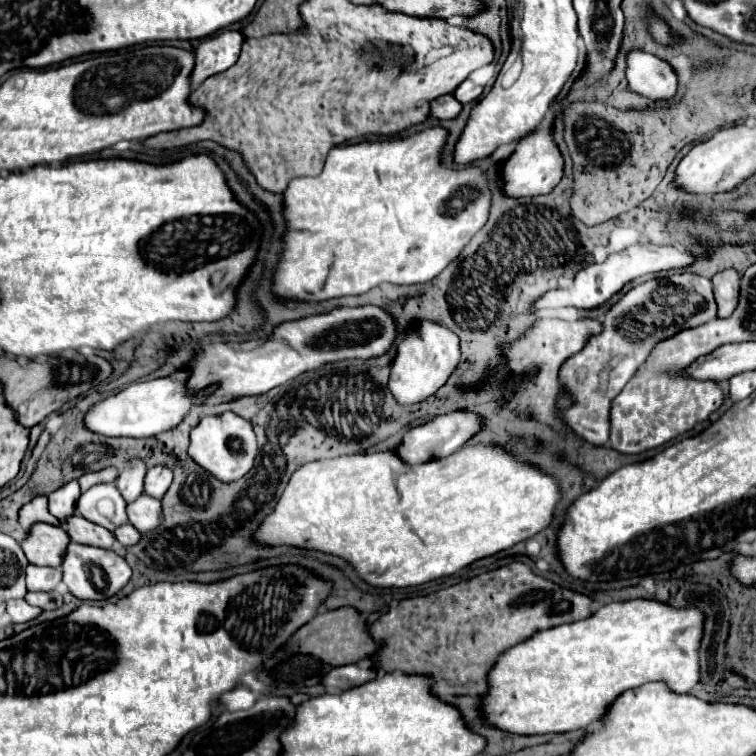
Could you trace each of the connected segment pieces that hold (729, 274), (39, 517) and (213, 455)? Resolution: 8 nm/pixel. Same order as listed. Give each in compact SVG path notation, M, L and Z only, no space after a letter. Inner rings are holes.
M726 269L712 279L714 283L714 297L718 303L718 317L728 317L738 303L740 291L740 277L734 269Z
M42 495L40 497L34 497L30 503L26 503L20 509L20 525L22 525L22 529L26 533L38 521L46 521L46 523L52 523L52 525L60 525L60 521L48 511L48 499L42 497Z
M222 413L216 417L204 417L190 433L190 457L206 471L210 471L222 483L234 483L242 479L254 465L256 459L256 435L250 421L236 413Z

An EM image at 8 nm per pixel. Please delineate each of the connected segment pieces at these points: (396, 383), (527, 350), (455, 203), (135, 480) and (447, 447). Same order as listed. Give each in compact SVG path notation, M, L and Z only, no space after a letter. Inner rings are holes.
M434 321L418 323L418 333L408 333L406 339L398 345L396 359L390 365L388 389L400 405L416 405L432 397L456 371L460 363L460 345L458 337L444 325Z
M540 319L526 335L522 335L516 343L506 347L508 357L508 369L514 373L524 373L526 369L538 369L536 379L526 385L516 399L512 401L514 407L520 411L530 409L532 415L548 425L554 427L566 427L566 423L558 415L558 397L560 397L560 383L558 383L558 369L560 365L574 353L578 353L590 335L596 335L602 329L600 321L594 319L578 319L578 321L562 321L562 319Z
M430 127L424 131L418 131L414 135L406 137L374 137L366 139L360 143L352 145L338 145L330 149L324 171L318 177L298 177L294 179L288 189L284 191L284 215L288 219L288 233L284 239L284 257L276 269L274 277L274 293L284 297L284 299L298 299L298 301L326 301L332 297L344 297L344 295L362 295L370 291L372 287L380 283L398 283L398 285L412 285L412 283L426 283L434 279L438 273L442 273L448 263L452 263L466 243L476 235L486 225L486 219L490 215L490 203L492 203L492 191L490 191L490 181L486 173L470 163L458 169L450 169L440 161L440 151L446 145L446 135L448 131L444 127Z
M130 461L126 467L120 469L118 489L128 503L132 503L144 493L144 477L146 477L146 465L142 461Z
M454 411L454 413L438 415L432 421L408 431L396 451L406 463L412 463L412 465L424 463L428 459L442 459L452 455L460 447L464 447L478 431L482 431L482 427L484 427L484 419L474 411Z

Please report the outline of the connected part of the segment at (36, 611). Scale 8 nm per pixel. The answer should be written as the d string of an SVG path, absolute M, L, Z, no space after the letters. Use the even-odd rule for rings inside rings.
M10 599L6 611L12 617L12 623L28 623L42 613L40 607L26 603L26 599Z

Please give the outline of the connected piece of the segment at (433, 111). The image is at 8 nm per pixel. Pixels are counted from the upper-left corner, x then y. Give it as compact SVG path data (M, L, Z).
M442 95L430 105L430 115L438 119L454 119L462 111L462 103L454 99L452 95Z

